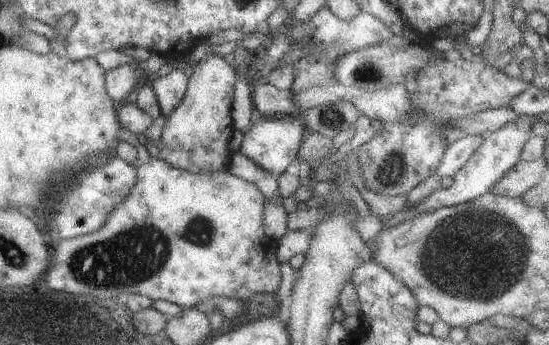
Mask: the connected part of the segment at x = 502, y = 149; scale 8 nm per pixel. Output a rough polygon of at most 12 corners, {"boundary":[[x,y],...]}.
{"boundary":[[528,120],[508,124],[474,148],[452,186],[416,212],[466,204],[516,164],[530,138]]}

